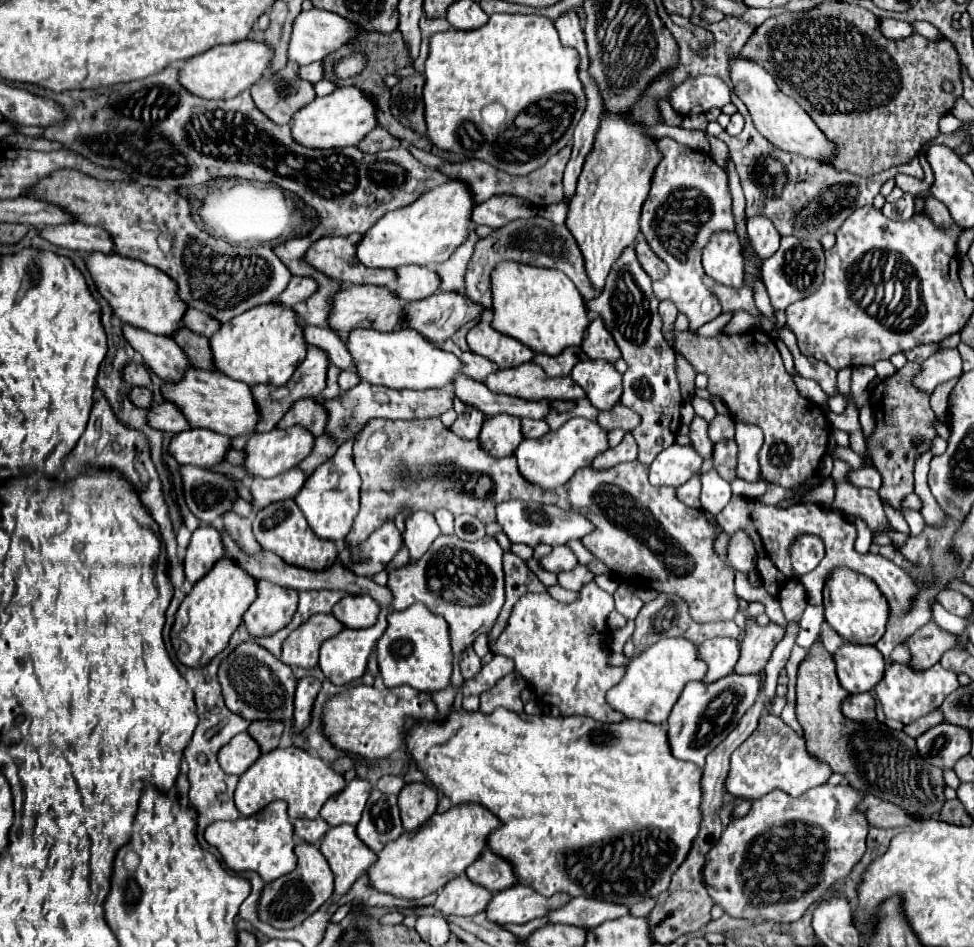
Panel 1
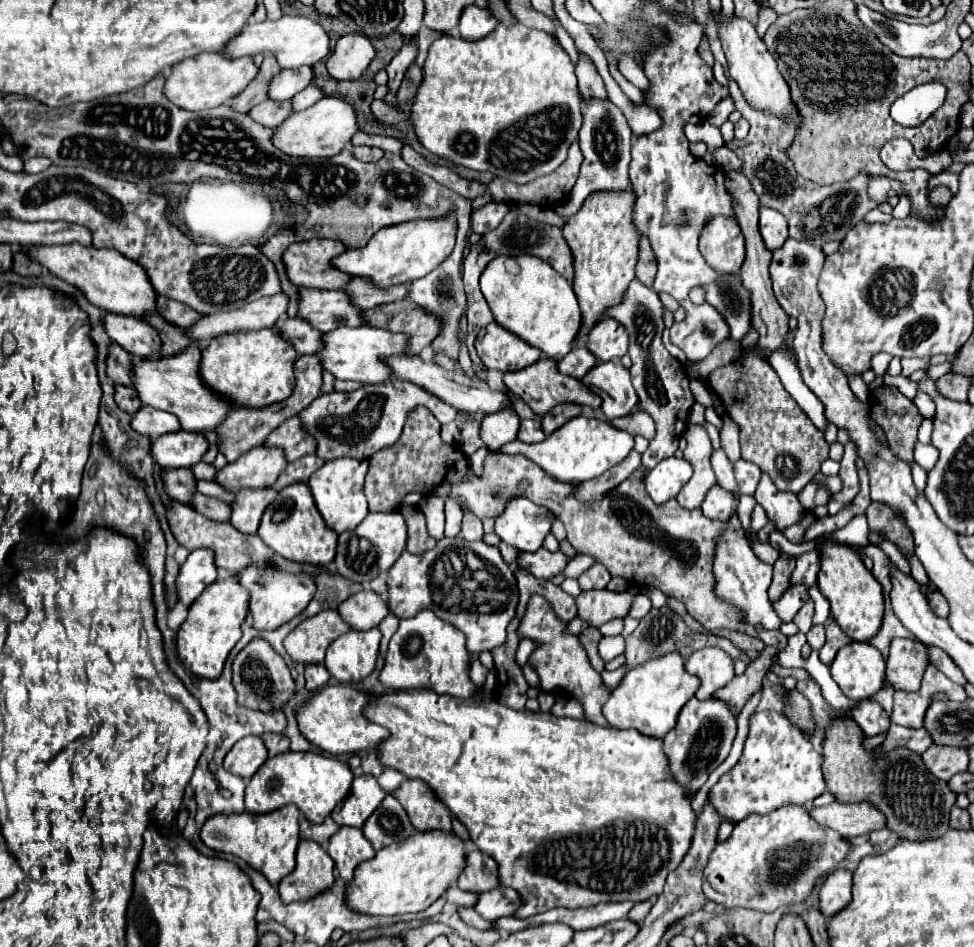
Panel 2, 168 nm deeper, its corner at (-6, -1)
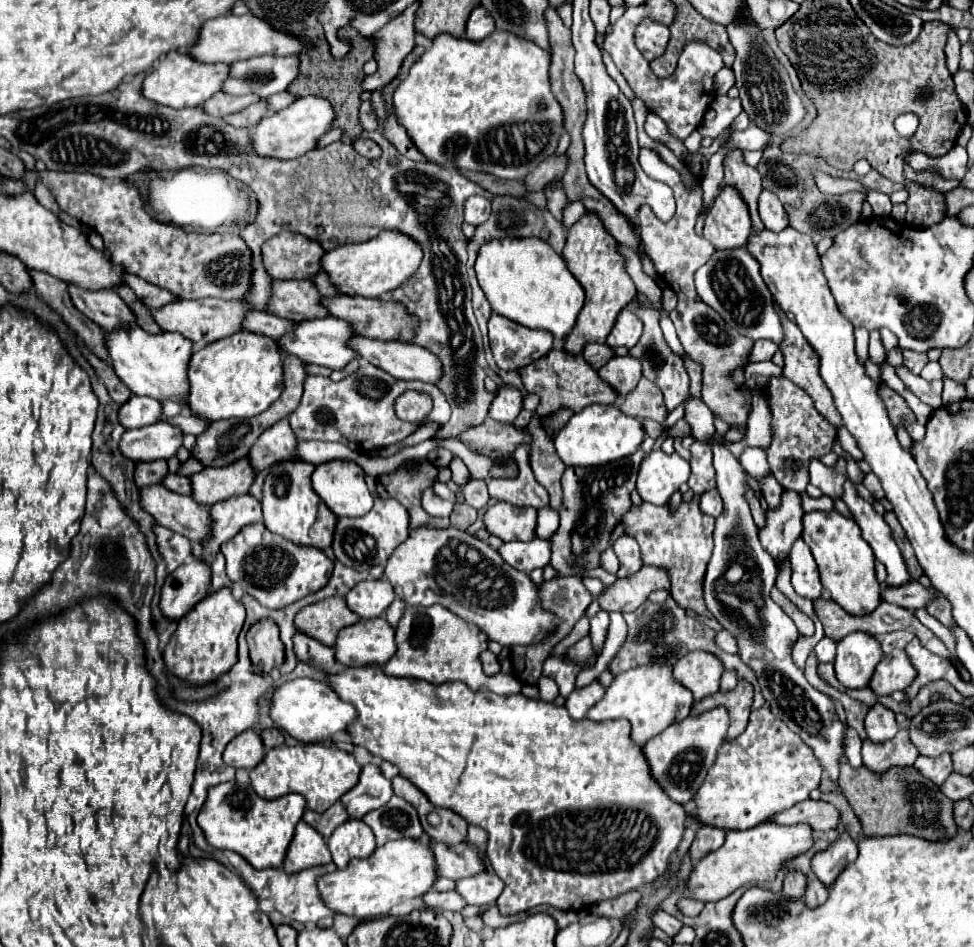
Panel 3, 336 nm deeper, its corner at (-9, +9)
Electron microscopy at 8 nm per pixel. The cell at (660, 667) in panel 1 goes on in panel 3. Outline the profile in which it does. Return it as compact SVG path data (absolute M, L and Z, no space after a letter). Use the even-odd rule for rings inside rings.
M649 664L649 666L637 666L631 668L611 682L611 686L605 690L605 696L589 710L587 718L591 720L615 720L615 718L627 718L631 722L631 738L637 744L645 744L659 732L663 732L669 724L683 720L693 706L691 692L679 684L673 676L673 668L665 664Z

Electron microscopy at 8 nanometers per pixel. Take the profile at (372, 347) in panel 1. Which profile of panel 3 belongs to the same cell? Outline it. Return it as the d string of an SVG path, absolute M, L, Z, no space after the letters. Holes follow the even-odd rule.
M327 316L327 318L319 318L319 320L297 322L297 326L295 326L293 332L285 334L283 338L279 338L279 344L281 344L281 348L283 348L285 354L299 356L307 364L327 366L331 370L343 370L351 360L359 358L359 354L355 352L355 348L349 346L351 338L355 338L355 336L357 334L353 332L353 326L347 324L347 320L339 320L335 316Z

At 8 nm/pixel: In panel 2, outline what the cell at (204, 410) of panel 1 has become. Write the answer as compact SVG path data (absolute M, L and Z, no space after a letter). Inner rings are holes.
M198 348L182 350L180 354L154 358L154 360L136 360L132 366L132 386L138 392L142 404L166 410L180 420L180 426L190 432L198 430L216 430L216 426L226 418L226 414L234 408L228 400L220 398L212 392L198 376Z

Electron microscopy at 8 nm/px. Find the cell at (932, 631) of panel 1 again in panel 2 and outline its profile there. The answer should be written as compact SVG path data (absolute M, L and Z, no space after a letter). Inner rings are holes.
M894 638L890 646L890 654L886 658L886 676L884 684L890 684L894 690L902 692L916 692L922 682L922 674L928 666L928 650L924 648L922 642L918 640L908 640L908 638Z

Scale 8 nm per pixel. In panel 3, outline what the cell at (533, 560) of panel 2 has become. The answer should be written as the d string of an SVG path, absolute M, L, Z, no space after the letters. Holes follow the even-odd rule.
M535 538L529 542L507 542L499 548L499 554L521 572L531 572L535 568L545 568L551 560L551 542Z

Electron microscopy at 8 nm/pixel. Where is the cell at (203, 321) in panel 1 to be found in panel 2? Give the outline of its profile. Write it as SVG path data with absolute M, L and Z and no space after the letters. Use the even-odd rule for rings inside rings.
M156 296L156 312L170 324L174 326L182 326L182 328L190 328L194 326L196 320L200 320L200 314L196 314L196 310L184 306L182 302L164 298L164 296Z

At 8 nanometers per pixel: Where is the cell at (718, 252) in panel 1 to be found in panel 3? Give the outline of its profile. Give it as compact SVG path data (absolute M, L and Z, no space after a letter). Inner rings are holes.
M723 188L721 194L715 198L713 208L707 212L703 236L717 248L717 250L733 250L747 246L751 236L751 220L743 198L731 188Z

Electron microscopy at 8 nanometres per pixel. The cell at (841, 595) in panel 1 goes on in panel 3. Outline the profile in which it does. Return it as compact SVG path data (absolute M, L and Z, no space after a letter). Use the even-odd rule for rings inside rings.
M809 512L803 516L803 540L809 544L821 572L821 584L831 592L831 598L853 616L871 614L881 602L881 584L875 574L875 556L871 546L861 536L855 520L833 512Z

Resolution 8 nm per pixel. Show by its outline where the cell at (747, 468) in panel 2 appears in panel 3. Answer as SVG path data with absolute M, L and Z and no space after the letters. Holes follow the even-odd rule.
M767 474L765 478L761 478L761 480L759 480L759 488L761 488L761 492L763 492L763 498L765 498L767 506L769 506L769 508L775 508L775 504L779 504L779 496L781 496L781 492L783 492L783 488L781 488L779 482L775 480L775 476Z

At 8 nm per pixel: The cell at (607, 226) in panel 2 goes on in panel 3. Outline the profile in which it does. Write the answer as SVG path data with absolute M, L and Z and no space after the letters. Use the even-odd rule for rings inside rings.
M587 212L581 216L579 222L575 222L571 228L567 228L567 242L563 248L563 258L567 262L569 272L581 282L585 288L587 300L583 310L579 312L577 324L567 334L563 348L571 354L579 354L587 342L605 342L607 334L611 332L617 314L625 308L627 302L631 302L637 296L635 284L631 276L625 270L625 256L619 254L617 240L603 228L599 216L595 212Z

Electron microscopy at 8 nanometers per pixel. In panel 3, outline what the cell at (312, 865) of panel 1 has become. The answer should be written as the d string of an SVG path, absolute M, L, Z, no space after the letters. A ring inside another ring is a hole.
M301 820L297 824L295 838L291 842L283 870L287 874L295 874L295 872L301 872L301 870L307 870L307 868L325 866L331 860L333 858L331 858L331 852L329 852L325 838L315 828L311 828L309 824L305 824Z

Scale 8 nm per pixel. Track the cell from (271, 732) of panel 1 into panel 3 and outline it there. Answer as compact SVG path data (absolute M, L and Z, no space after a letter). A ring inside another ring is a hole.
M277 728L263 730L263 732L261 732L261 738L263 738L263 744L265 744L265 748L267 748L267 750L269 750L269 748L275 748L275 746L285 744L285 736L283 736L283 732L281 732L281 730L277 730Z

